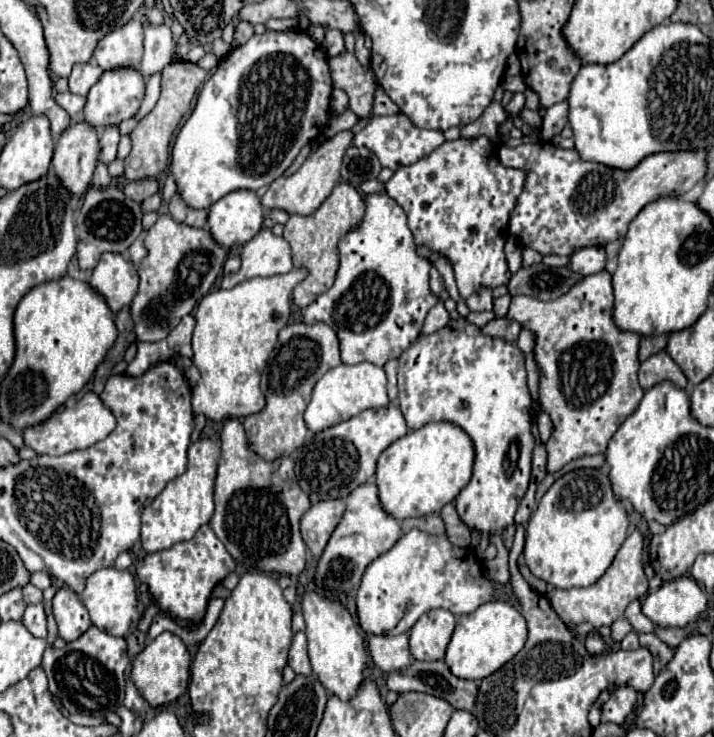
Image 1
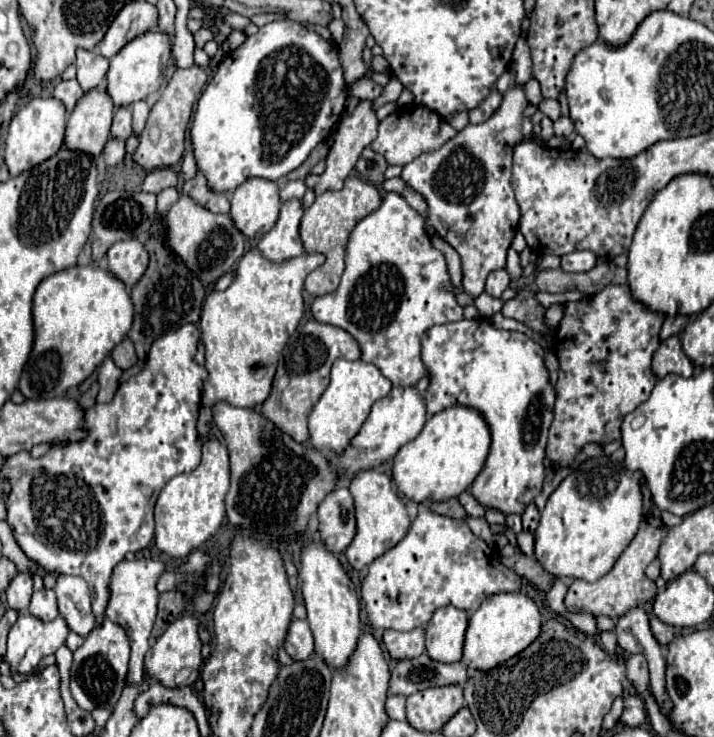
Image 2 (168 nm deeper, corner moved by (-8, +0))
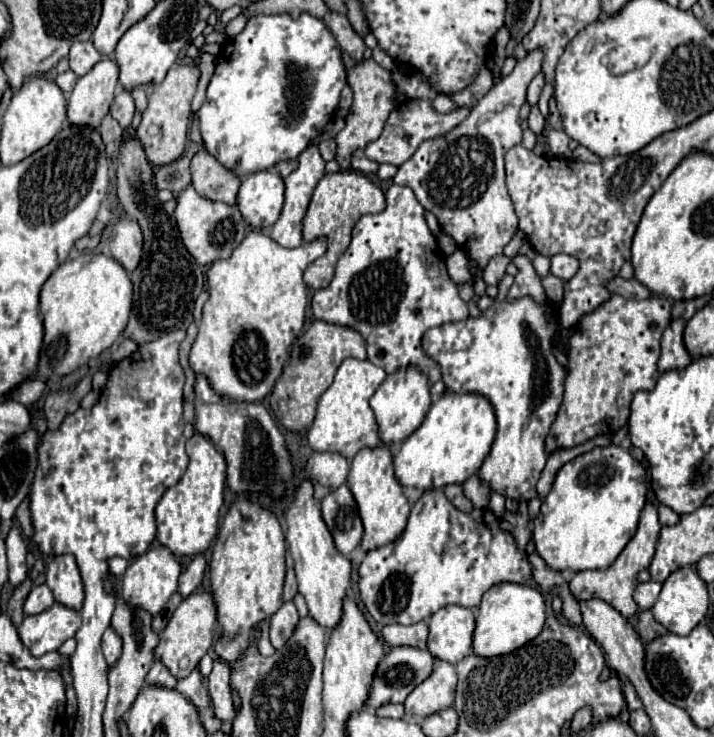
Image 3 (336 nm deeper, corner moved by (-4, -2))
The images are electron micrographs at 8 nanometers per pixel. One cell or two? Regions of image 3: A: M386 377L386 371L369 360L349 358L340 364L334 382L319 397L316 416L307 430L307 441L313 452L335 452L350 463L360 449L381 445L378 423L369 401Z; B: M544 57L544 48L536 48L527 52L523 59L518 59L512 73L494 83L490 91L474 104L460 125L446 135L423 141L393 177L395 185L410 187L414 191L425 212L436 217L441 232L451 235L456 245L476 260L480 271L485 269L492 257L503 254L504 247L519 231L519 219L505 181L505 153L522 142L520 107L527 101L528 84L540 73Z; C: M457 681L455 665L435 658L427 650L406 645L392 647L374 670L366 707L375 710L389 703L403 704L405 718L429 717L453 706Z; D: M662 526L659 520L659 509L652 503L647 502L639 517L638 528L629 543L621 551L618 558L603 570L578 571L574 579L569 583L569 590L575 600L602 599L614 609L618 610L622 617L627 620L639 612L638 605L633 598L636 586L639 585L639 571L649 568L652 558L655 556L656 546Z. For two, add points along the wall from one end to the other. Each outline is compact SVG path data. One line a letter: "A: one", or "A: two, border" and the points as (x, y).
A: one
B: one
C: two, border (435, 658), (432, 671), (405, 697), (403, 704)
D: one

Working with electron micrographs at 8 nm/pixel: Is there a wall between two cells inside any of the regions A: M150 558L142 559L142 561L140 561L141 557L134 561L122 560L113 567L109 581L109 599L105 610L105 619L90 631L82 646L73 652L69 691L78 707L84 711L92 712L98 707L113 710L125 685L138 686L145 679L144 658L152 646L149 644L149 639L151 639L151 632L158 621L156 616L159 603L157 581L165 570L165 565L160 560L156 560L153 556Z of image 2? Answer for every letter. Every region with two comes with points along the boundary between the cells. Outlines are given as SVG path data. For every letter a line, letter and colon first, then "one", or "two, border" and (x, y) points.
A: two, border (105, 618), (119, 624), (127, 635), (130, 646), (127, 683)

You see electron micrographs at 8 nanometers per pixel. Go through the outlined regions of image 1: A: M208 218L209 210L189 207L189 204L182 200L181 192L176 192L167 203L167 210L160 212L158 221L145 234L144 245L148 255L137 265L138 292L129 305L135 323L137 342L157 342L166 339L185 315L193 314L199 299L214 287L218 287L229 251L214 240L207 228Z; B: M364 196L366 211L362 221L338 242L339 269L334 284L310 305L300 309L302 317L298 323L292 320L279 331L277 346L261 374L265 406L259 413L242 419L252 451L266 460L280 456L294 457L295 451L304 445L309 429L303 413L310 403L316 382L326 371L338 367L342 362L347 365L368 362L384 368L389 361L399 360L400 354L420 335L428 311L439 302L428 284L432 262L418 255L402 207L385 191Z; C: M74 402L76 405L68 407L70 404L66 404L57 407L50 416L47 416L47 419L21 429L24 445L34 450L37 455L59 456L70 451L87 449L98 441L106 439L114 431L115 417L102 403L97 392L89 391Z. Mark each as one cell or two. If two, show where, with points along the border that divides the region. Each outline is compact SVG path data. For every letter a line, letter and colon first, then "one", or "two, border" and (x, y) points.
A: two, border (167, 209), (180, 222), (201, 227), (206, 226)
B: two, border (300, 320), (308, 324), (319, 321), (324, 322), (338, 339), (339, 355), (342, 361)
C: one

